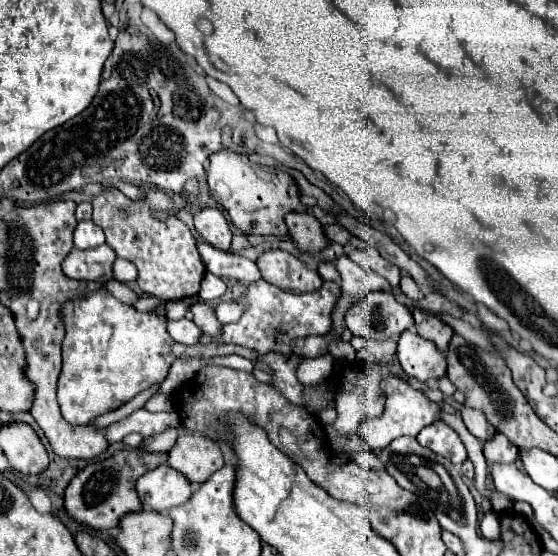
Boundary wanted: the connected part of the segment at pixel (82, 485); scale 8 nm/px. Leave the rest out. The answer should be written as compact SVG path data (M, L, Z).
M120 450L118 454L114 454L112 458L98 462L98 464L90 464L84 470L80 470L70 486L66 488L66 496L64 496L64 508L68 512L68 516L78 522L84 524L92 530L110 530L118 526L118 520L124 514L130 512L140 512L140 498L136 494L136 480L154 470L156 466L166 462L166 454L148 454L146 450Z

